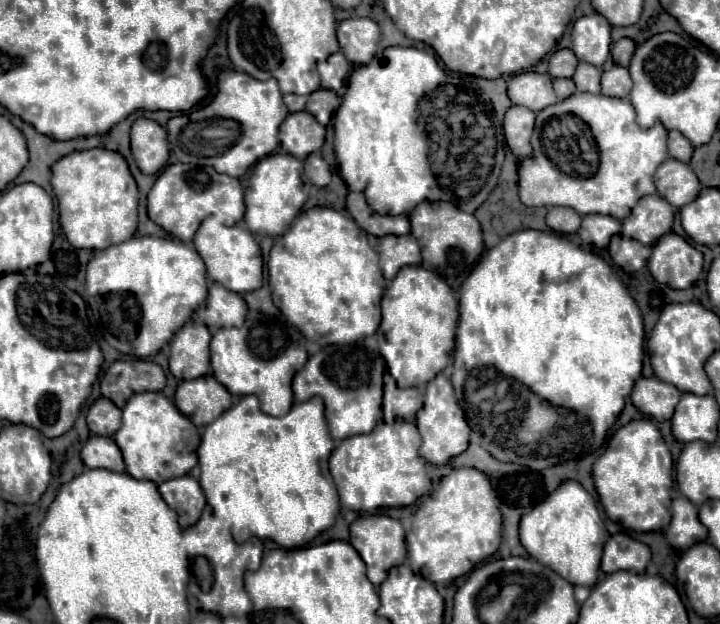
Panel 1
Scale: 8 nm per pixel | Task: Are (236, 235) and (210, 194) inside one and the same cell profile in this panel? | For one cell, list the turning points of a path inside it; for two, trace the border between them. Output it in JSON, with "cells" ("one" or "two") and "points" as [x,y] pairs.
{"cells":"two","points":[[191,243],[200,224],[208,216],[215,217],[215,219],[218,219],[226,226],[242,224]]}

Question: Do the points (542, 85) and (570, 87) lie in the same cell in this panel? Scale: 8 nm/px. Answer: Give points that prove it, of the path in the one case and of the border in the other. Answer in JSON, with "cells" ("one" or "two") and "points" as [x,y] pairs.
{"cells":"two","points":[[553,79],[553,87],[557,99],[559,101]]}

